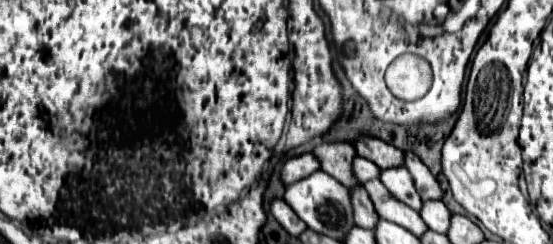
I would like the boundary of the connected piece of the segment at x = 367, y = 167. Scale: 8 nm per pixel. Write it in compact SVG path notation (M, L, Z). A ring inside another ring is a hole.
M356 156L356 158L354 158L354 174L356 174L356 178L364 184L364 182L368 182L368 180L378 178L380 168L378 168L374 162L370 162L370 160L366 160L366 158Z

